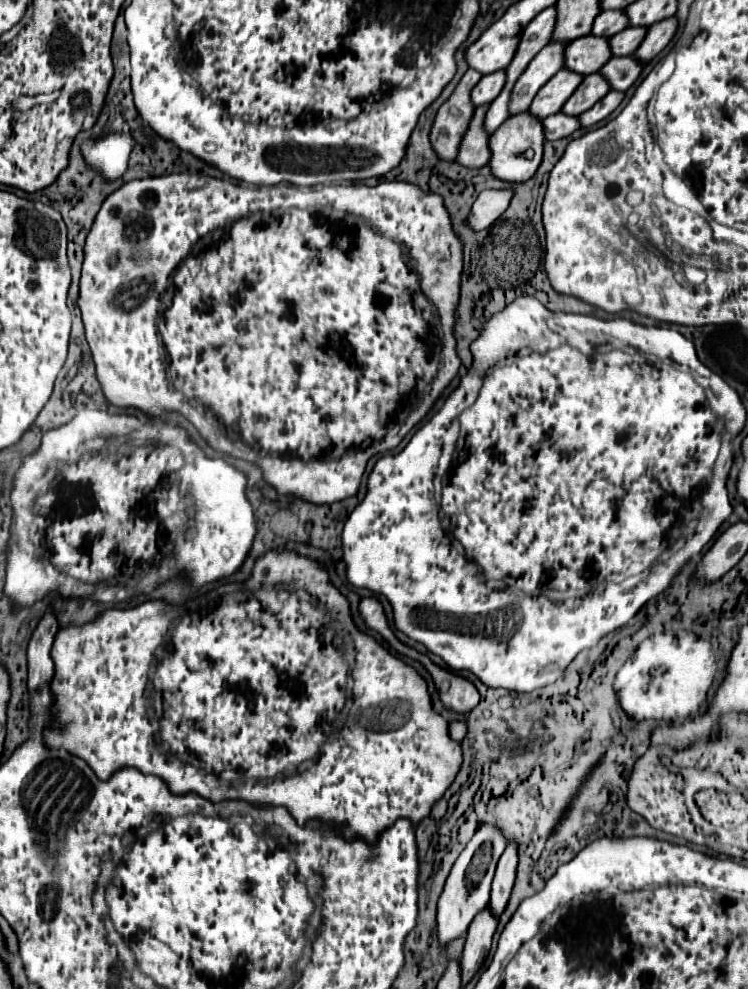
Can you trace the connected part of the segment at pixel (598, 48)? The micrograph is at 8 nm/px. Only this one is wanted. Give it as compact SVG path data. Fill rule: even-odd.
M585 35L571 41L565 49L565 67L581 75L597 73L611 59L609 39L597 35Z

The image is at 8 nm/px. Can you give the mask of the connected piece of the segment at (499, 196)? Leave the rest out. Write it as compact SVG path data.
M485 189L485 191L481 191L477 201L473 203L473 211L469 215L469 225L475 231L487 229L501 213L505 213L511 199L513 199L511 189Z

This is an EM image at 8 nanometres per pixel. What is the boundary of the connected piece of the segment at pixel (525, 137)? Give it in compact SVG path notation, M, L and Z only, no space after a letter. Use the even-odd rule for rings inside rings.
M523 111L523 113L507 117L507 121L491 135L491 141L489 141L489 147L493 149L493 157L489 161L493 175L499 177L499 179L503 179L503 181L509 181L509 183L519 183L519 181L531 179L533 173L537 171L539 163L541 163L543 141L545 141L543 123L541 123L541 119L537 119L535 115L531 115L531 111ZM527 149L535 151L533 159L527 159L523 155Z

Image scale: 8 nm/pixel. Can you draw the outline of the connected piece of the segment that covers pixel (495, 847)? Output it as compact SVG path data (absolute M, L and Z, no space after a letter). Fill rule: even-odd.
M485 823L475 831L473 839L467 843L463 853L455 861L455 865L447 877L445 889L439 897L439 905L437 905L437 929L439 929L441 943L453 941L453 939L465 935L473 917L489 903L491 881L495 875L497 861L499 861L501 853L505 851L505 845L507 845L507 839L505 839L501 827Z

